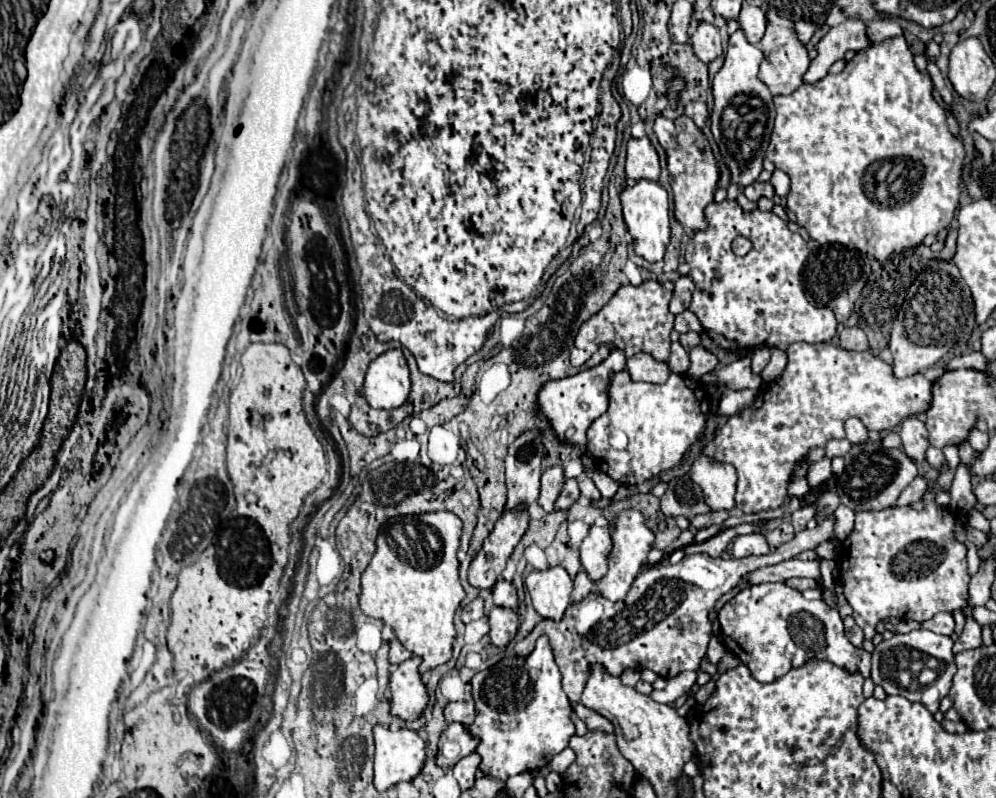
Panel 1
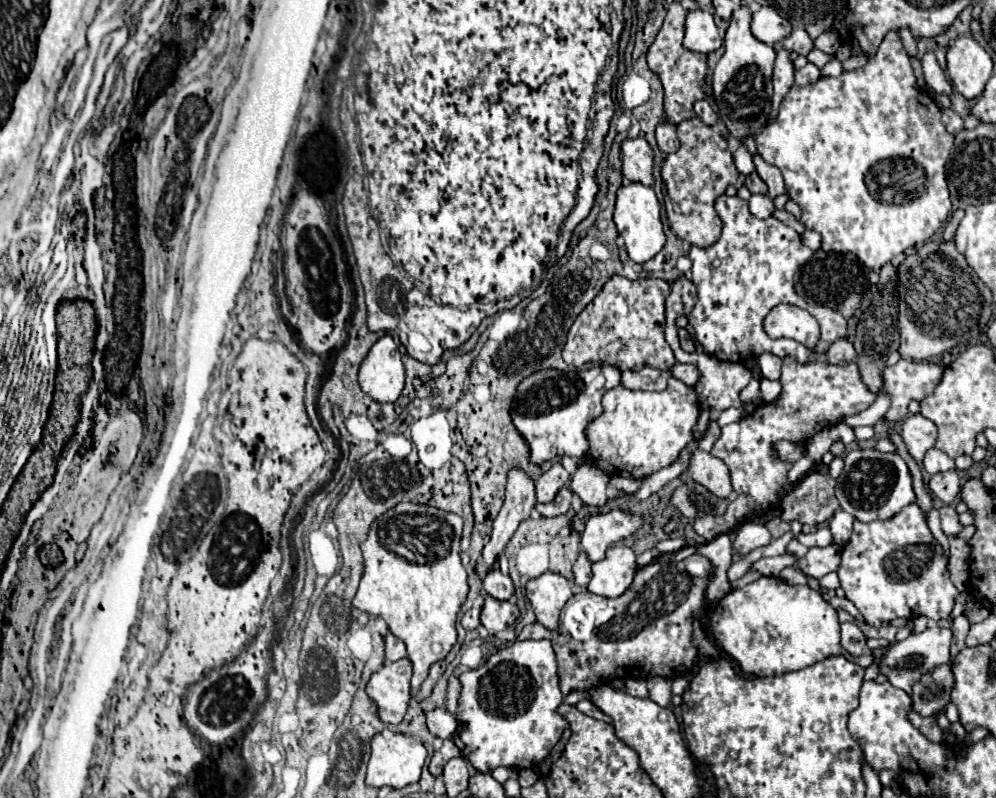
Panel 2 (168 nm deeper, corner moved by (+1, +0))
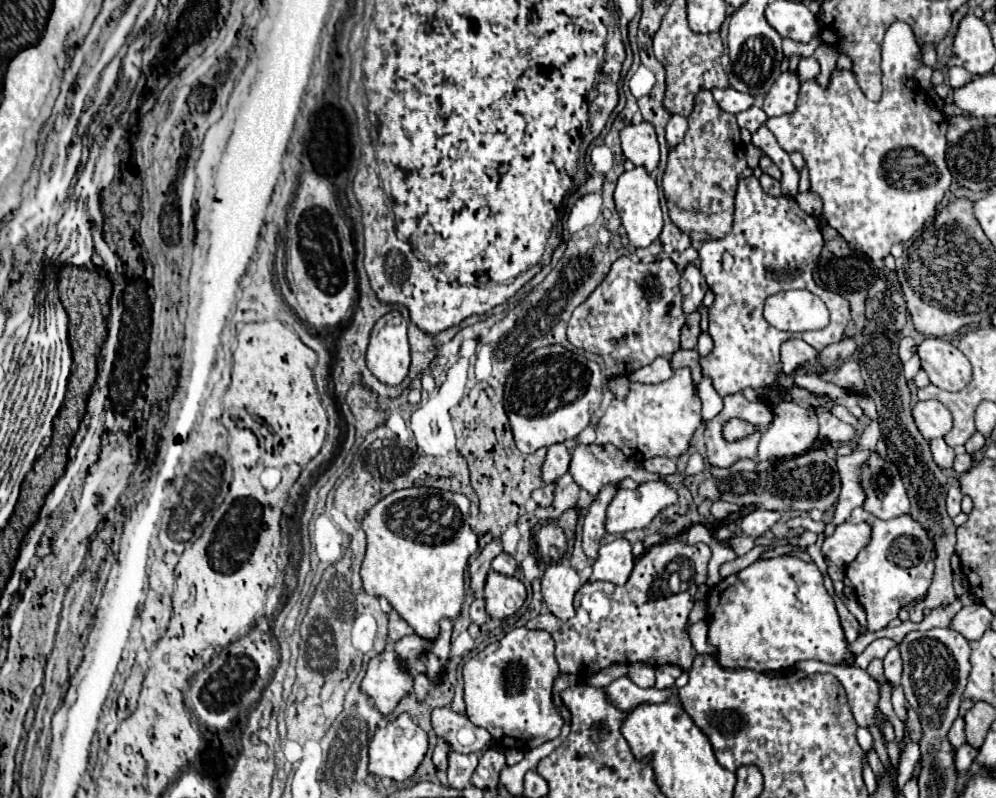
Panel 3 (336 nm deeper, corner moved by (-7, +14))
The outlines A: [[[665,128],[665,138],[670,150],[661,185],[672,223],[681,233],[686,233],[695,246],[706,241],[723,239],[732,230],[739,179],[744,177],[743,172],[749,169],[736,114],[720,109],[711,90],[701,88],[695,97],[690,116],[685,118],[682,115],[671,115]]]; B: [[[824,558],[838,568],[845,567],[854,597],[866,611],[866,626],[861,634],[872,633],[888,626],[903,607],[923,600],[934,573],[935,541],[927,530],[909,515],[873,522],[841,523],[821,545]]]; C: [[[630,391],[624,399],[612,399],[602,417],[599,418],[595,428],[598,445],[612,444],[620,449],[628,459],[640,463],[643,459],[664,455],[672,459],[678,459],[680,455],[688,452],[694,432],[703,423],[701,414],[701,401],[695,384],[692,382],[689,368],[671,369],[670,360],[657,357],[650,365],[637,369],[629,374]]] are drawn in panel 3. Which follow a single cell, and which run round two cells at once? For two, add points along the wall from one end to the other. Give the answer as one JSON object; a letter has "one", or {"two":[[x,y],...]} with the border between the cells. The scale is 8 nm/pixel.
{"A":{"two":[[687,118],[687,131],[683,138],[670,149]]},"B":{"two":[[872,523],[872,533],[868,542],[844,566]]},"C":{"two":[[673,370],[666,380],[660,382],[630,382]]}}

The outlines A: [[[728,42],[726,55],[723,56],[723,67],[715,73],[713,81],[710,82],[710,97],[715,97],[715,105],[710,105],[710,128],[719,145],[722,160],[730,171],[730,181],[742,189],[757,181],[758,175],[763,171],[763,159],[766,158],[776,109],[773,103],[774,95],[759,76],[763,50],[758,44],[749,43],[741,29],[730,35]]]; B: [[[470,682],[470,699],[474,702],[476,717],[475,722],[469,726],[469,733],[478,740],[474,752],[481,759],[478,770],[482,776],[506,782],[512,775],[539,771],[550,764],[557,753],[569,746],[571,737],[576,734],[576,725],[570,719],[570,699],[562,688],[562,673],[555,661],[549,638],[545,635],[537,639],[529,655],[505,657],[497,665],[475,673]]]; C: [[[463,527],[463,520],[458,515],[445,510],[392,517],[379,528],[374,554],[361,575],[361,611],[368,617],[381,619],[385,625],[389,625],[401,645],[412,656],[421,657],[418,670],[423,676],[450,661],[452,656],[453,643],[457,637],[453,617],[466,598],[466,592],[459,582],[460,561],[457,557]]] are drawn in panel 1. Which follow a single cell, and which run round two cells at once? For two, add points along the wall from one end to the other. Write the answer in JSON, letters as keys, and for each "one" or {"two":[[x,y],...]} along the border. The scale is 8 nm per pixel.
{"A":"one","B":"one","C":"one"}

